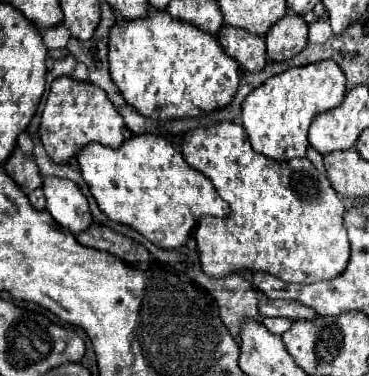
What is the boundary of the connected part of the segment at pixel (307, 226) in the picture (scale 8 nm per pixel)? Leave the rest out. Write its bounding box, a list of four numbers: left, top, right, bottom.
[182,122,350,284]

